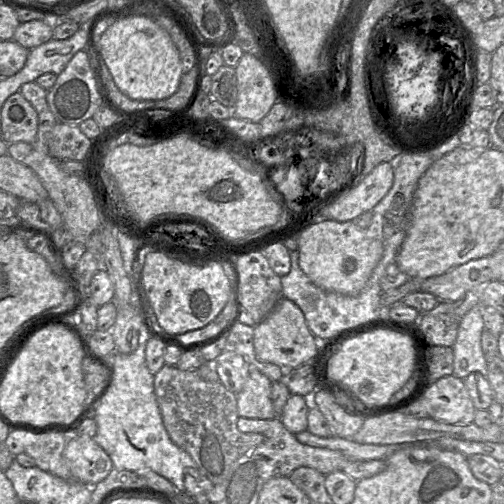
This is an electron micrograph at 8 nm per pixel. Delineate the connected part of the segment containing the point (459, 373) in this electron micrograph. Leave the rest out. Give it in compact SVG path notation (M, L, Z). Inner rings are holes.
M480 305L474 306L460 320L454 354L453 376L465 379L472 372L480 372L487 378L487 361L481 347L484 322Z

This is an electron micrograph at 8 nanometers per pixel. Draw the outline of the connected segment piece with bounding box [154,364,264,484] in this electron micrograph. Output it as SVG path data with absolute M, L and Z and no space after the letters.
M165 364L154 374L154 392L171 440L192 457L213 484L222 482L234 462L264 440L262 434L244 433L237 428L236 394L220 381L202 378L197 370L180 370L176 365Z

